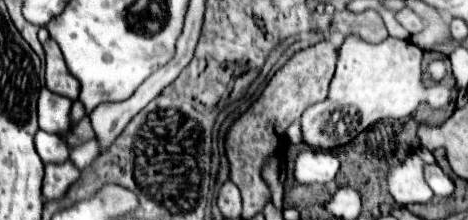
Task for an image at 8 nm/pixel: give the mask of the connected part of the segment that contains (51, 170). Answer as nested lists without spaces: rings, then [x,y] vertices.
[[[67,160],[61,166],[47,164],[45,166],[45,178],[43,178],[43,198],[45,200],[61,200],[71,184],[79,180],[79,170]]]

